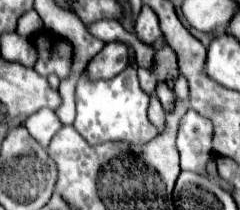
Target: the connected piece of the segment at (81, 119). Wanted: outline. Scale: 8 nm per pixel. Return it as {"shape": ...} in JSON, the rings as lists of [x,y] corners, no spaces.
{"shape":[[[127,66],[116,77],[109,80],[88,81],[82,73],[75,89],[76,118],[74,129],[88,141],[88,145],[100,145],[108,141],[124,141],[128,145],[146,145],[158,129],[148,121],[148,95],[140,91],[137,68]]]}

